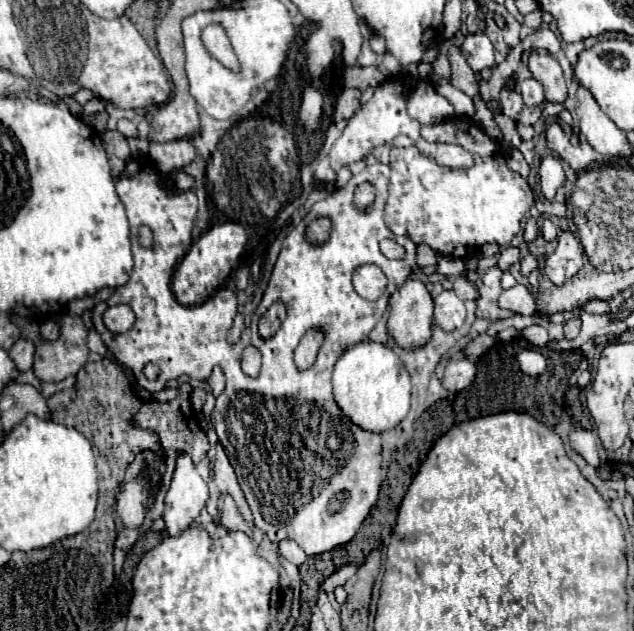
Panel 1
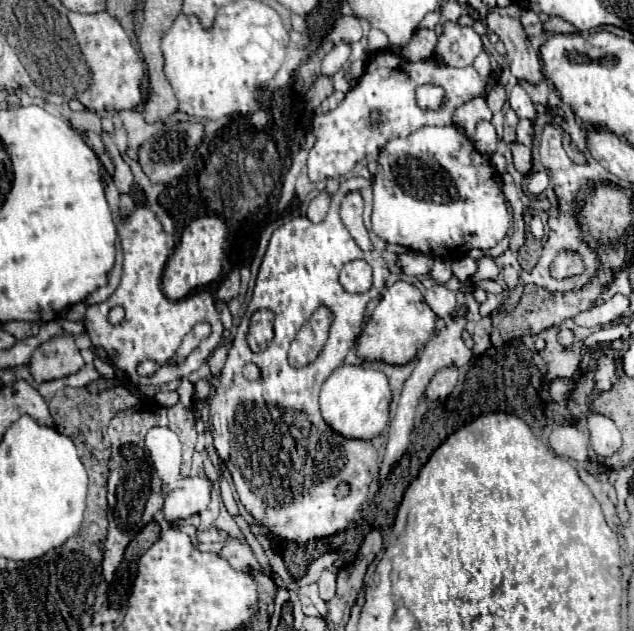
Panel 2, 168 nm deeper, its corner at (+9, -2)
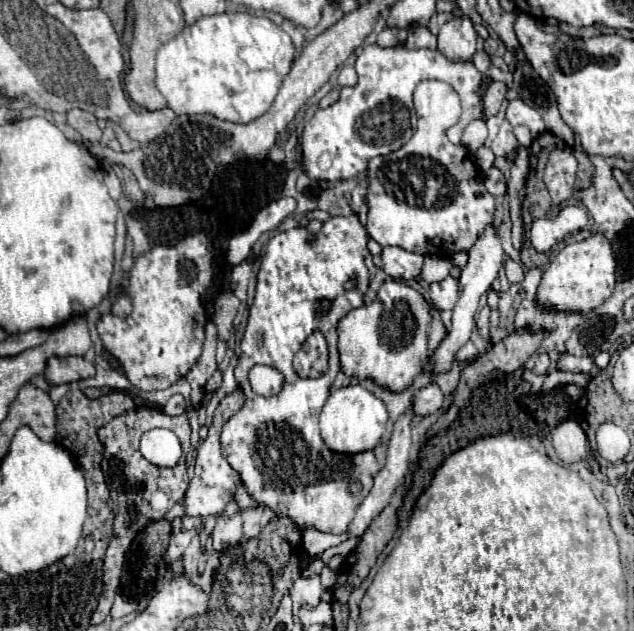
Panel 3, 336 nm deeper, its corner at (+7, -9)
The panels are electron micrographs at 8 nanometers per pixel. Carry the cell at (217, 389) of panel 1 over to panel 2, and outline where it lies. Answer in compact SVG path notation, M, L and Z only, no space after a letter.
M227 342L227 344L223 344L223 346L219 346L219 348L211 354L211 358L209 358L211 374L219 374L219 370L221 370L221 368L223 368L223 364L225 364L227 350L229 350L229 342Z

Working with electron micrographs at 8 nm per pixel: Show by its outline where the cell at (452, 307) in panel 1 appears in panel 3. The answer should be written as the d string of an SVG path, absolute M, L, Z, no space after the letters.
M449 277L449 279L443 279L441 283L431 283L429 295L431 295L433 305L439 311L451 311L453 305L457 303L457 297L459 297L457 281L453 277Z

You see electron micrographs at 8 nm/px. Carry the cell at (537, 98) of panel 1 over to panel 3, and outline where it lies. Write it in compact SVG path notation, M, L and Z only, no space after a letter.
M521 99L509 101L509 105L507 105L507 121L509 121L513 127L517 127L517 125L529 127L529 131L531 131L533 137L537 137L539 133L545 131L545 123L543 123L541 115L539 115L531 105L527 105L527 103L521 101Z

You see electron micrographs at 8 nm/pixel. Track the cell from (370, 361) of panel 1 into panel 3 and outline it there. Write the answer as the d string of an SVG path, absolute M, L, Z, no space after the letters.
M347 385L333 389L321 411L321 437L325 445L337 453L361 453L373 449L387 425L387 405L363 385Z

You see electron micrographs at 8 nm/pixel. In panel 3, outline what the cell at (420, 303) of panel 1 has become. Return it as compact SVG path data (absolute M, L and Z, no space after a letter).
M385 281L371 305L345 315L339 321L341 369L357 379L373 379L391 391L407 389L421 373L425 359L445 337L445 325L439 311L423 295L401 281Z

